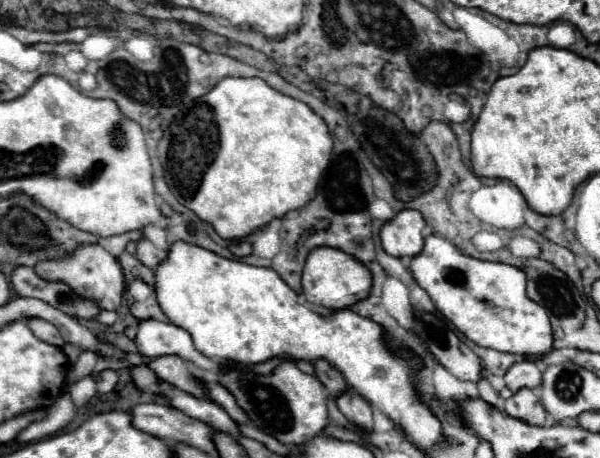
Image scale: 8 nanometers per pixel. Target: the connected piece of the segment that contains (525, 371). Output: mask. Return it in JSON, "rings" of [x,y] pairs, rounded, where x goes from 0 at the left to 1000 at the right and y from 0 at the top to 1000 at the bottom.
{"rings":[[[868,788],[868,793],[858,793],[845,819],[842,819],[842,836],[845,845],[858,858],[862,849],[868,845],[895,845],[902,841],[902,810],[898,801],[888,793],[888,788]]]}

